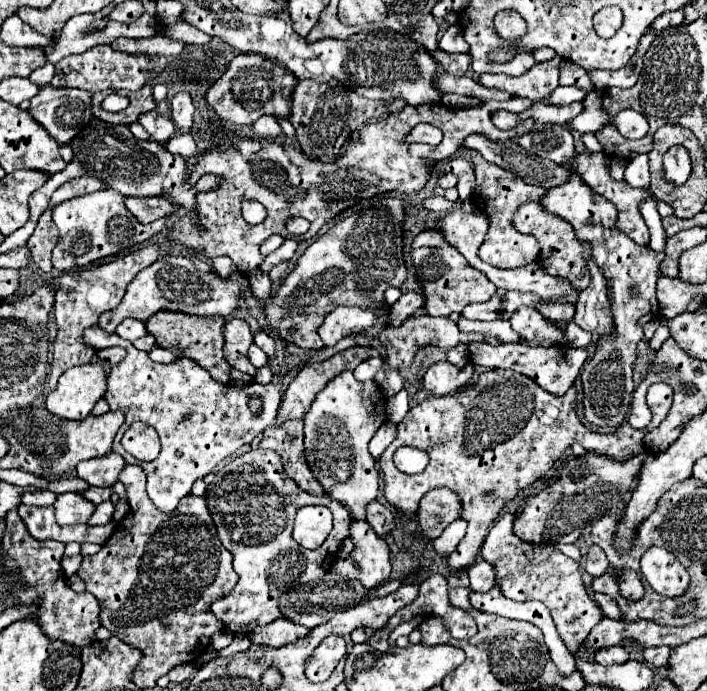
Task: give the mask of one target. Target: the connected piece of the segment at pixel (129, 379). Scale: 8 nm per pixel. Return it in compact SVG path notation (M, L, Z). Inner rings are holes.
M132 344L126 348L124 364L112 366L108 374L106 402L110 410L122 410L126 422L114 438L112 450L118 452L128 464L138 464L146 472L146 491L150 500L162 512L174 512L178 502L190 494L192 484L212 472L224 458L234 454L240 446L250 444L258 434L264 432L274 420L282 400L282 378L310 360L304 356L288 354L280 370L274 370L270 384L250 382L246 386L220 384L210 378L204 368L198 368L192 360L178 360L176 364L158 364L148 358L146 352L136 350ZM258 396L262 400L260 414L254 414L248 400ZM142 420L152 424L162 438L162 450L170 452L170 464L142 464L134 460L120 444L122 434L134 422Z

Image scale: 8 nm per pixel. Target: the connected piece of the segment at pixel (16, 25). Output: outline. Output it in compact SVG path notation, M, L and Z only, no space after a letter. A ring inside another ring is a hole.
M16 14L6 18L6 22L2 24L2 40L8 46L20 46L20 48L22 46L24 48L44 48L44 46L48 46L52 42L50 38L42 36L32 26L22 22Z

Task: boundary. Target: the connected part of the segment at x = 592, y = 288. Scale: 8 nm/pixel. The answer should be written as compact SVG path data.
M588 260L588 268L592 278L588 288L580 292L574 322L586 332L610 334L614 332L614 324L612 324L610 302L606 296L606 278L602 276L602 270L594 264L594 260Z

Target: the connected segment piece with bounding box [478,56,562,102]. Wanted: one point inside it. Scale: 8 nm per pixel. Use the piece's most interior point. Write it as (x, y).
(538, 83)

